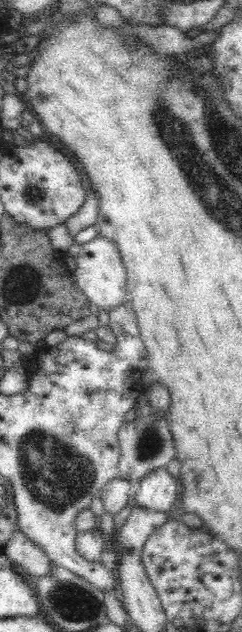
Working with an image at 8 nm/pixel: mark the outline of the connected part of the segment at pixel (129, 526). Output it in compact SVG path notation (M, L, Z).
M137 507L130 513L122 527L116 530L117 552L122 549L141 551L148 536L168 520L168 511Z

